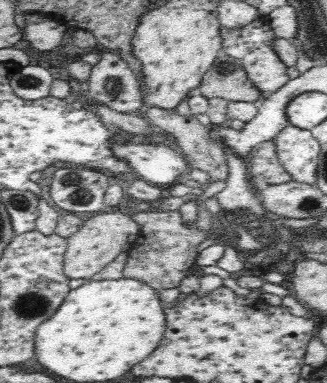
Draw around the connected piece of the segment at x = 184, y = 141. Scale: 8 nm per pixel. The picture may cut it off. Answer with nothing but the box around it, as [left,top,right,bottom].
[143,109,229,182]

